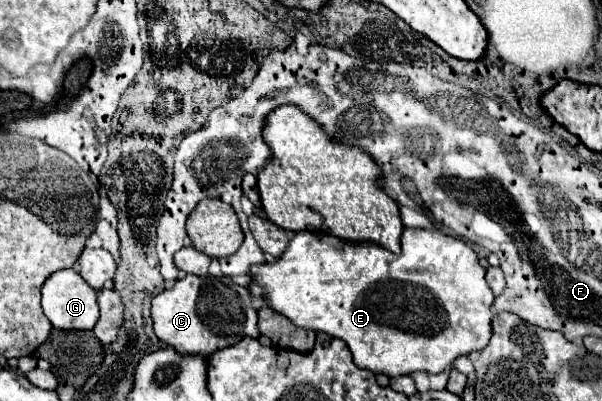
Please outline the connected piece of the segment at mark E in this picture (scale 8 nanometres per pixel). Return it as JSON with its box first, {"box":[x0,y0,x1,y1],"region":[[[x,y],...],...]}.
{"box":[250,228,492,378],"region":[[[404,228],[402,234],[402,252],[396,256],[384,248],[378,248],[376,244],[350,244],[350,242],[342,242],[334,236],[318,236],[316,232],[296,232],[286,248],[286,252],[282,254],[282,258],[278,258],[274,264],[262,264],[262,266],[254,266],[252,268],[252,286],[250,292],[252,296],[264,296],[270,304],[272,310],[280,312],[282,316],[286,316],[292,324],[300,326],[300,328],[312,328],[316,332],[326,332],[334,338],[340,338],[348,344],[352,356],[354,356],[354,364],[358,368],[366,368],[374,374],[386,374],[390,378],[394,376],[402,376],[402,374],[412,374],[412,372],[428,372],[428,374],[438,374],[446,368],[452,366],[452,362],[462,356],[462,354],[470,354],[474,350],[482,350],[488,340],[490,340],[490,322],[492,322],[492,292],[484,280],[486,268],[478,262],[476,252],[462,240],[452,238],[448,234],[442,234],[440,230],[412,230],[412,228]]]}

